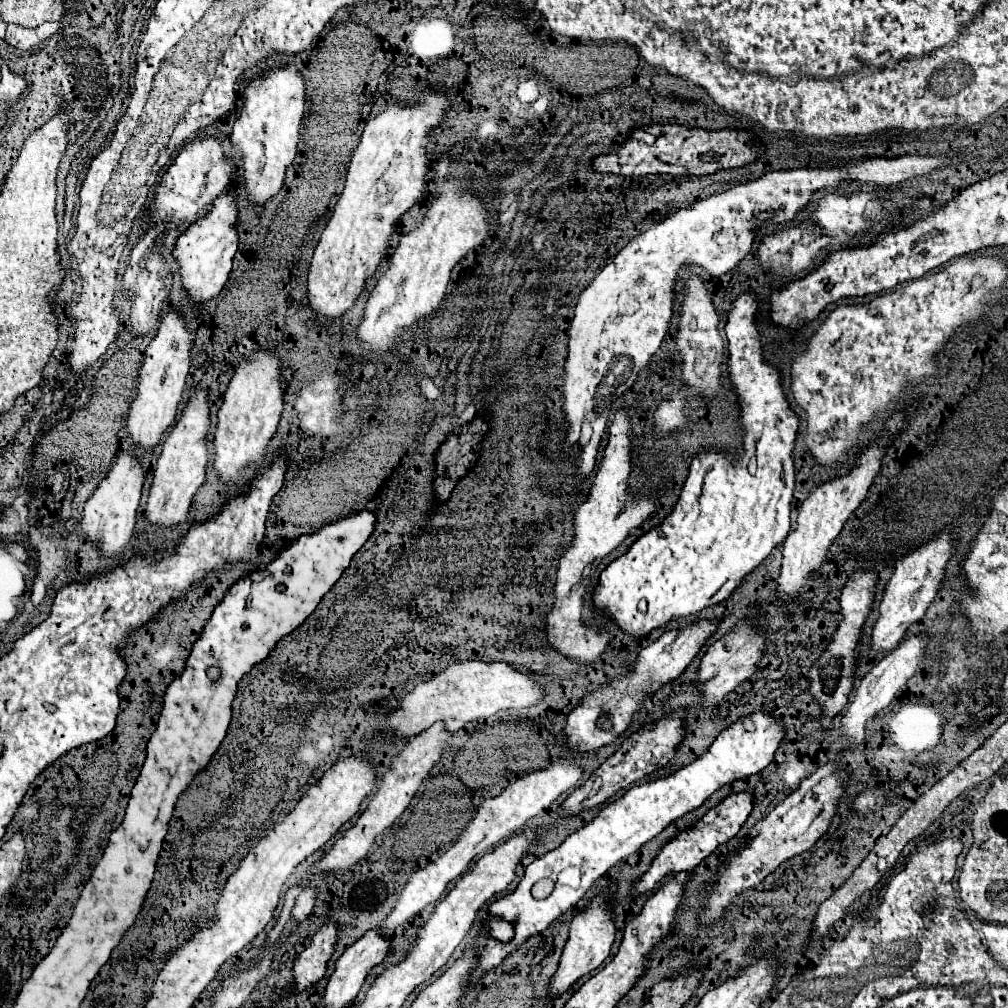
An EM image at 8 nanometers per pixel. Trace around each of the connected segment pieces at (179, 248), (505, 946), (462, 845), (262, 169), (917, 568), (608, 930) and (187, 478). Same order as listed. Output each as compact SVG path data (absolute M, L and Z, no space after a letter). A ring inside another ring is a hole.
M223 195L219 197L219 201L215 201L213 211L199 223L193 223L175 243L173 259L179 265L181 287L191 297L195 309L205 305L209 299L215 299L229 279L231 261L237 251L237 239L239 239L235 225L237 225L235 201L229 195Z
M757 711L745 719L739 719L729 729L721 731L717 735L717 739L713 741L713 745L707 749L707 753L703 753L691 765L675 771L673 775L669 775L665 779L649 781L649 783L629 789L621 799L603 807L587 825L583 825L581 829L571 833L557 849L547 851L545 855L537 857L531 865L527 865L525 875L519 881L517 889L489 905L489 913L493 917L501 917L501 919L503 917L519 917L517 933L511 941L501 943L495 937L491 937L489 933L479 931L479 935L473 939L479 955L475 961L475 969L471 969L467 973L467 981L471 981L471 985L467 985L467 991L473 989L483 979L483 975L487 971L501 965L501 961L509 953L519 949L521 943L525 943L529 937L545 931L553 921L557 921L565 911L569 911L587 893L587 889L599 877L603 877L615 863L619 863L621 859L627 859L643 843L647 843L657 833L661 833L671 821L697 809L719 787L765 769L771 763L773 753L777 751L783 735L785 733L783 733L781 725L775 723L773 717L767 713ZM543 877L549 877L555 883L555 889L547 899L537 901L531 897L531 887L535 885L535 881L539 881Z
M551 763L547 769L541 769L541 771L535 771L535 773L529 773L525 775L523 779L517 779L515 783L511 783L501 795L493 797L493 799L487 799L479 805L475 817L469 821L469 825L465 827L465 831L459 835L457 843L451 845L437 861L425 865L423 869L415 871L411 875L411 879L407 881L405 889L401 891L401 897L397 899L395 907L391 909L391 913L387 915L387 919L381 923L381 927L385 931L393 931L395 927L399 927L401 923L405 923L407 919L411 919L415 913L419 913L421 909L425 909L427 905L431 903L437 903L445 889L449 887L451 881L455 881L457 877L461 877L469 865L473 863L475 857L491 851L493 847L497 847L505 837L511 837L515 835L519 829L525 827L525 823L539 815L541 811L549 809L551 803L577 787L577 781L581 779L581 773L583 769L579 765L563 765L563 763Z
M295 67L271 69L263 79L251 81L251 85L245 89L245 107L233 125L231 145L241 155L239 167L243 169L243 197L255 203L259 209L265 209L267 201L281 191L285 171L295 161L303 111L305 85Z
M943 533L935 541L913 549L909 555L905 555L897 563L895 573L891 575L891 579L887 581L887 587L883 591L883 599L879 605L879 619L871 627L871 653L881 655L881 653L895 649L901 643L901 639L905 637L907 627L925 615L929 603L935 599L935 593L941 585L945 565L954 548L953 540L953 535Z
M605 893L599 895L599 897L595 897L587 905L587 909L573 919L571 931L569 931L569 939L565 943L565 949L563 949L563 955L561 955L561 961L559 961L559 967L553 973L553 977L549 981L549 987L547 987L547 1001L553 1001L561 993L565 993L577 979L581 979L583 975L587 975L593 969L597 969L609 957L611 945L615 941L615 925L611 921L611 913L607 909L607 901L605 899L607 899Z
M197 391L183 409L183 415L177 421L175 429L165 439L163 453L153 469L153 479L145 507L145 517L153 527L177 529L183 521L187 521L191 499L199 485L205 481L205 465L209 459L205 445L207 431L209 431L209 399L207 393Z

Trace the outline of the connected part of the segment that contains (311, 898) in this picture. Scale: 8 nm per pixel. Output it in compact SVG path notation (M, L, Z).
M309 885L309 889L303 889L303 893L295 901L295 909L293 909L295 921L303 921L311 915L311 909L315 905L315 897L317 897L317 891L313 885Z

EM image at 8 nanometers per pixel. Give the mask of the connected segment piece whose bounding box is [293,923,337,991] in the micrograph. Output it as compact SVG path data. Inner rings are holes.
M327 923L311 941L311 945L297 957L295 961L295 991L307 989L319 979L325 977L327 959L331 957L335 949L337 939L337 927L333 923Z

